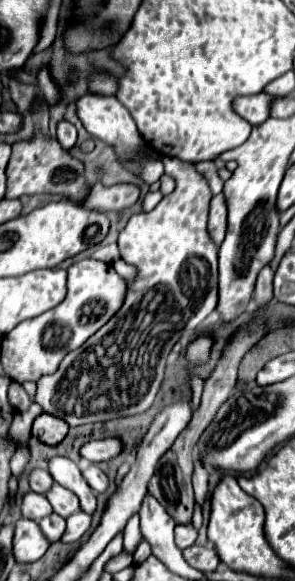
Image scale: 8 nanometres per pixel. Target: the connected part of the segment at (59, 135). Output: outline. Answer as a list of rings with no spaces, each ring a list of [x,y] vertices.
[[[60,121],[56,127],[56,139],[64,151],[70,151],[76,145],[76,127],[68,121]]]

